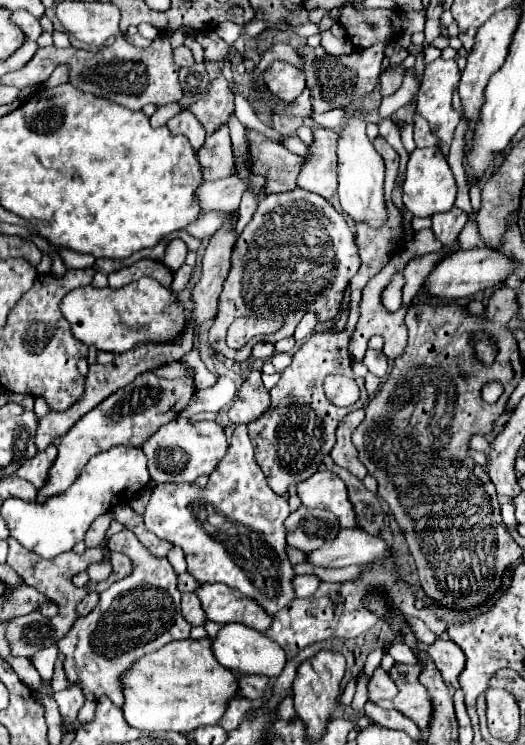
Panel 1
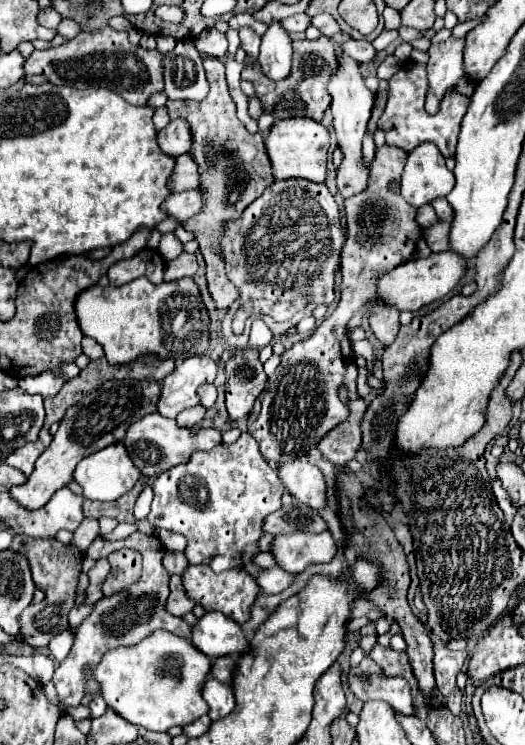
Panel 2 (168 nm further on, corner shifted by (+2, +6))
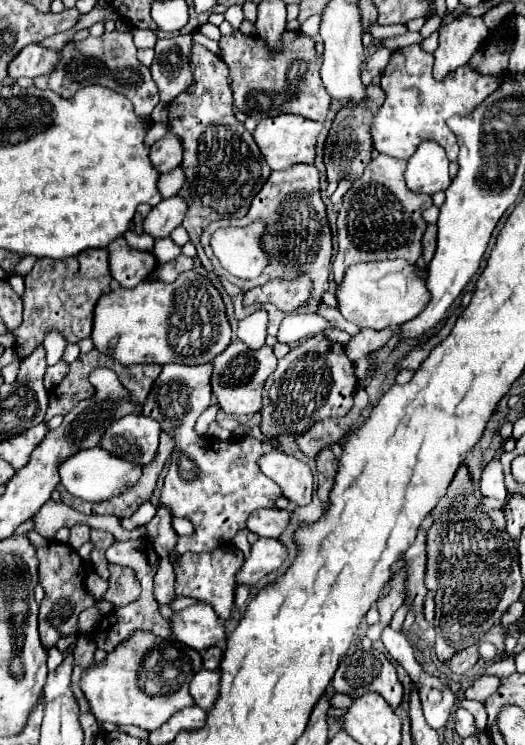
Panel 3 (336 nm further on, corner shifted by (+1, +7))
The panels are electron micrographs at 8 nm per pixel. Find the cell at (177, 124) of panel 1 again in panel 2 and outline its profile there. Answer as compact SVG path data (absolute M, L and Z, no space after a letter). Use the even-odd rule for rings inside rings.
M172 119L162 131L158 131L158 145L164 153L180 157L190 151L190 125L186 119Z

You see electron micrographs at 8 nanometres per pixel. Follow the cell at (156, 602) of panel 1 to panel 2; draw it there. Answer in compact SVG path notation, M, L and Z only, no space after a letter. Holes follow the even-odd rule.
M132 533L130 537L117 541L107 541L103 537L97 537L92 545L84 552L86 557L98 560L107 558L116 550L128 548L137 550L144 557L144 573L136 585L130 585L110 597L104 597L94 603L92 613L78 625L70 627L70 633L74 635L74 645L70 655L60 663L60 667L54 671L52 683L56 685L58 697L62 699L64 705L76 707L80 705L80 699L84 695L98 695L98 683L94 681L94 669L98 661L102 661L104 653L110 649L122 647L134 647L142 639L146 639L150 633L164 629L170 631L178 637L190 637L190 625L182 617L174 617L172 613L166 611L166 597L170 595L168 583L170 575L162 567L162 557L164 557L164 547L154 535L144 535L144 533Z

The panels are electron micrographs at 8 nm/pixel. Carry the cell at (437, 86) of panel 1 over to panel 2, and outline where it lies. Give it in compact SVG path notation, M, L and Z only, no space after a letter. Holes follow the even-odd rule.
M450 37L444 43L432 45L428 49L428 93L426 93L426 111L430 115L438 113L440 101L448 89L454 89L458 79L464 75L462 71L462 49L464 39Z

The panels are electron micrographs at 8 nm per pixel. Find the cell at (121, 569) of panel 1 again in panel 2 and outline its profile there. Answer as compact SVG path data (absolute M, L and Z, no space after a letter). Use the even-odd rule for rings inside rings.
M120 549L108 555L110 561L110 577L104 581L104 595L112 595L120 589L126 589L134 581L138 581L142 573L142 557L138 551L130 549Z

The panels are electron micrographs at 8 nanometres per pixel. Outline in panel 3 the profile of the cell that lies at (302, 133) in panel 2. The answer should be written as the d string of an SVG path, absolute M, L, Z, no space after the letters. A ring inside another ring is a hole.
M283 114L283 116L273 116L267 120L261 120L253 132L253 138L261 150L261 154L265 156L267 164L271 166L271 170L285 170L291 164L313 164L315 162L315 144L317 144L317 134L321 132L321 124L307 120L303 116L291 116L291 114Z

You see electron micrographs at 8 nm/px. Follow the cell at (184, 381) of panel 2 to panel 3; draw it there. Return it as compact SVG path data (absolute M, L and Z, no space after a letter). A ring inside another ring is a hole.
M167 364L163 366L161 374L157 376L145 404L143 404L143 414L149 418L155 418L161 424L161 430L169 430L173 440L175 440L175 456L169 462L163 492L161 492L161 504L169 506L173 514L187 516L195 524L195 534L183 536L177 540L175 552L185 554L185 552L211 552L215 550L221 542L231 540L237 530L243 530L245 520L251 512L259 508L271 508L275 506L275 500L281 496L279 486L275 486L273 480L269 480L265 474L259 472L257 460L263 454L263 446L259 440L245 436L245 440L235 440L235 442L221 442L215 438L205 438L195 432L195 420L201 416L209 404L211 404L211 364L203 366L183 366L183 364Z

